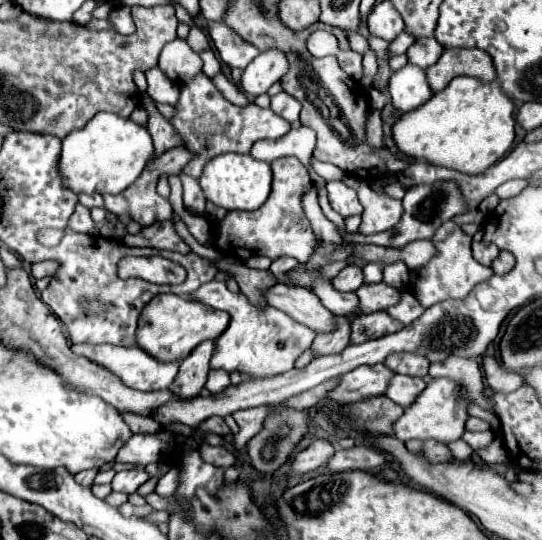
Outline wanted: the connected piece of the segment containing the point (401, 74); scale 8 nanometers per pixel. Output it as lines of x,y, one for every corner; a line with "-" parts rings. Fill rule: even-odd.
406,64
404,68
392,72
388,92
392,96
394,108
398,108
400,112
410,112
432,96
424,70
414,64

